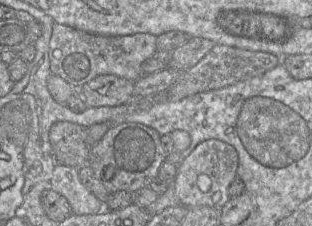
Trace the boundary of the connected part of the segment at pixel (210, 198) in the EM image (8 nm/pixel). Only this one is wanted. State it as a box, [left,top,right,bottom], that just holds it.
[173,139,239,209]

